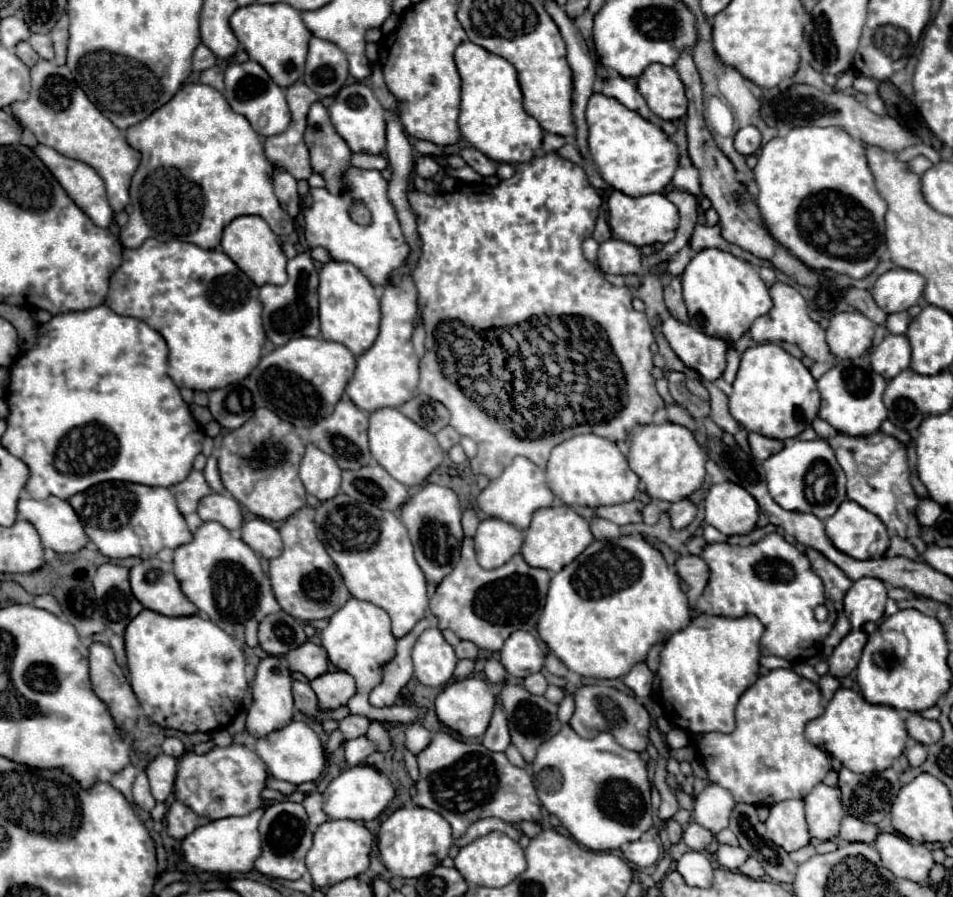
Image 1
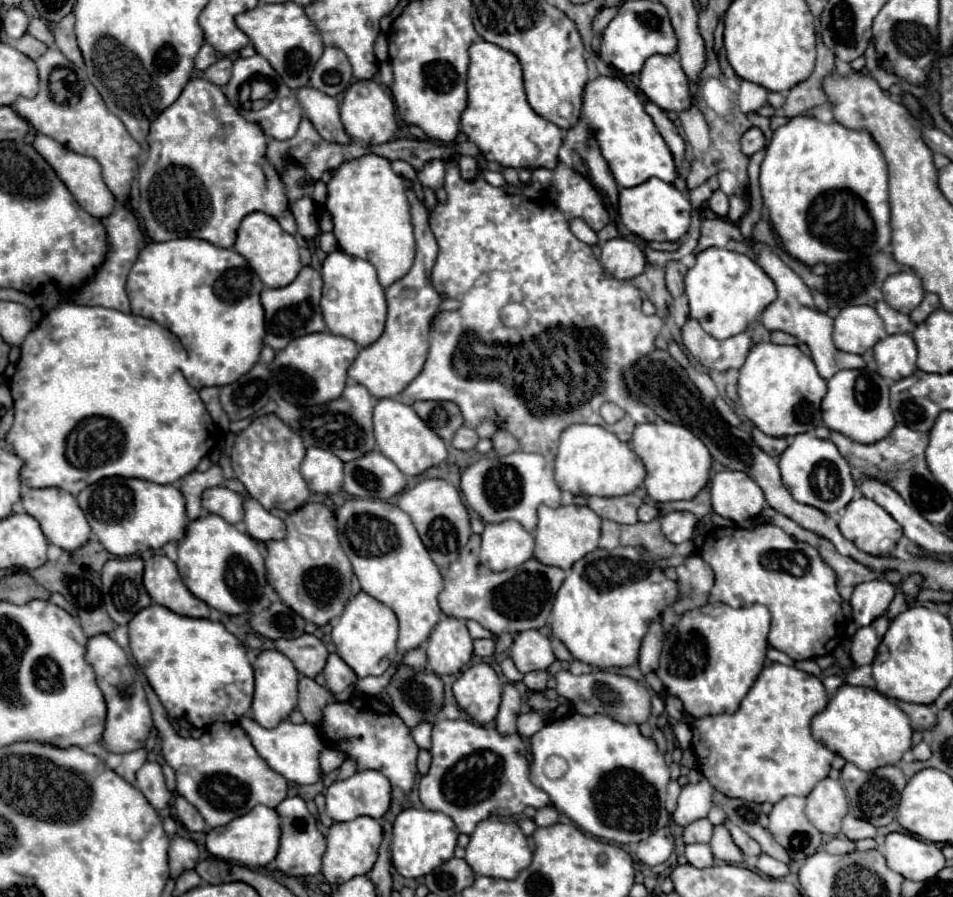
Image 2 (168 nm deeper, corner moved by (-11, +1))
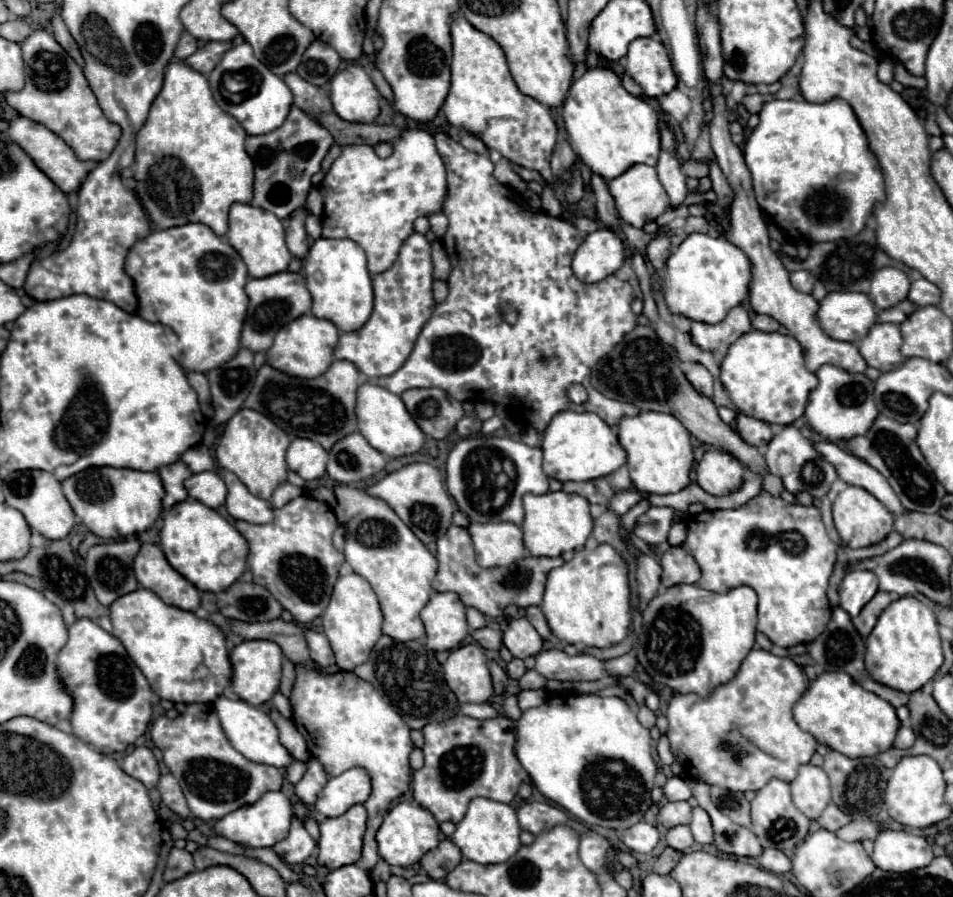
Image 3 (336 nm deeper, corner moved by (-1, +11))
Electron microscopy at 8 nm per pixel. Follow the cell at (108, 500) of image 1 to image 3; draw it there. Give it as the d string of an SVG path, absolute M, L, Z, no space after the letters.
M90 467L86 471L80 471L68 479L62 481L62 491L74 509L76 517L98 537L104 539L118 539L128 535L138 535L146 529L150 529L156 519L162 513L162 481L156 471L134 471L134 469L116 469L116 467Z

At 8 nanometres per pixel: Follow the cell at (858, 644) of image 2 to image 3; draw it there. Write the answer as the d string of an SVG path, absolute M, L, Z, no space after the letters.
M878 591L878 595L874 595L874 599L870 599L870 603L866 603L866 607L860 611L860 615L858 615L856 619L852 619L852 621L854 621L854 627L858 629L858 633L860 633L862 637L870 635L872 627L876 625L878 615L890 605L890 601L892 601L892 599L890 599L890 593Z

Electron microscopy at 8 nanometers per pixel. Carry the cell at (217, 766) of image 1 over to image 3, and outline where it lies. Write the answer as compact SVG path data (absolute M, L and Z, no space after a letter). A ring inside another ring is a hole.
M208 703L188 705L186 711L176 719L158 717L152 723L150 737L154 745L162 749L164 761L168 763L166 767L178 779L186 795L188 807L192 811L192 817L202 819L206 823L222 819L224 815L244 805L256 803L264 793L278 791L282 787L284 775L280 769L248 761L228 743L216 711ZM176 763L194 763L194 765L176 765Z

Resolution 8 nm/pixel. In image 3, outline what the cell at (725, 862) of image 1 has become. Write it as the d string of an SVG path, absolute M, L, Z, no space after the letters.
M694 807L692 809L692 819L688 823L694 839L698 843L712 843L712 823L710 823L710 817L708 813L702 809L702 807Z

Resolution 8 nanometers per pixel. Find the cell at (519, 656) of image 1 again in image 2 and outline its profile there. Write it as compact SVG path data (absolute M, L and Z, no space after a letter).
M524 631L518 633L518 637L512 643L510 657L516 663L516 669L520 673L530 673L530 671L544 671L554 663L554 653L550 639L542 635L540 631Z

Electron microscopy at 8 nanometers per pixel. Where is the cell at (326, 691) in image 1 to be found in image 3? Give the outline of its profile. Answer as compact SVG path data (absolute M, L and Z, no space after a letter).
M306 629L304 635L306 635L306 645L308 645L308 649L310 649L310 659L316 661L316 663L322 665L322 667L334 665L334 653L332 653L332 649L330 649L330 643L328 643L326 635L316 633L316 631L312 631L312 629Z

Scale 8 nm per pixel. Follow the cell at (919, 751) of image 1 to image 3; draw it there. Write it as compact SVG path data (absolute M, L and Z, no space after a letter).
M900 727L898 735L894 739L894 747L898 749L908 749L914 745L914 731L910 727Z

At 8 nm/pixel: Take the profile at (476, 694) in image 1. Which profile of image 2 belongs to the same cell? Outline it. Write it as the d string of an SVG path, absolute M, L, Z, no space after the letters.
M488 663L466 669L452 685L454 699L478 725L490 725L498 713L502 681Z

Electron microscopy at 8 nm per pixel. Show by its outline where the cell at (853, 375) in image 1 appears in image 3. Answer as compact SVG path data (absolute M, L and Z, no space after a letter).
M824 365L816 371L818 387L810 393L806 413L808 425L828 441L848 441L854 435L864 435L874 419L878 409L874 407L874 385L864 373L848 373L834 365Z

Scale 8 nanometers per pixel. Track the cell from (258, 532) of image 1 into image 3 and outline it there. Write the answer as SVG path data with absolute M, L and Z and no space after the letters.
M224 473L224 483L228 487L226 509L234 519L242 519L248 523L270 523L274 517L272 505L266 499L260 499L248 491L248 487L234 475Z

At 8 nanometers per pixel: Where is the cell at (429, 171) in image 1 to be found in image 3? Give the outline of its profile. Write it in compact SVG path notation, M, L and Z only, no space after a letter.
M406 129L398 139L392 143L392 155L380 159L372 147L366 145L346 145L342 147L340 157L332 163L330 171L326 173L320 193L324 195L324 211L322 211L322 237L334 239L352 239L356 241L366 257L368 257L368 271L370 275L386 271L394 259L406 237L414 233L414 221L418 217L428 217L432 213L442 211L446 199L446 169L436 151L434 137L422 129Z

